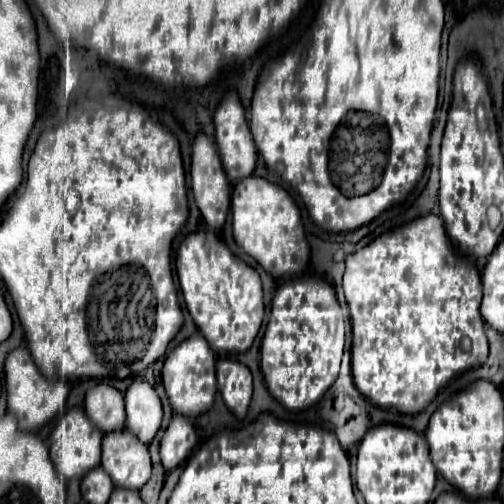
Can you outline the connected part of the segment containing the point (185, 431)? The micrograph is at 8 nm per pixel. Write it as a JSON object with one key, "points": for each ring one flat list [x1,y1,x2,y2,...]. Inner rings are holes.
{"points":[[173,415,163,441,161,441,161,463,167,471,183,465,191,451,197,447,197,431,189,419,179,419]]}

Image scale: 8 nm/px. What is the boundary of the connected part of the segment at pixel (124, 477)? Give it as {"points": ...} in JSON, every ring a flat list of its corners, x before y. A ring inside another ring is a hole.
{"points":[[115,431,115,435,103,437,101,467,115,487,139,491,151,477,149,449,131,431]]}

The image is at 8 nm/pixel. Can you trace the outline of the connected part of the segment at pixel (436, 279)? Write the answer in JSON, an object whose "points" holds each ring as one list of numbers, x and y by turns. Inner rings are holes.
{"points":[[429,213,395,231,383,233,367,247,349,255,343,275,343,293,351,315,353,383,375,407,393,407,399,413,417,415,455,375,481,367,487,361,489,345,485,323,479,313,481,277,473,261,459,259,459,253,451,247,451,241,443,231,439,215],[461,337,471,339,469,353,459,349]]}

